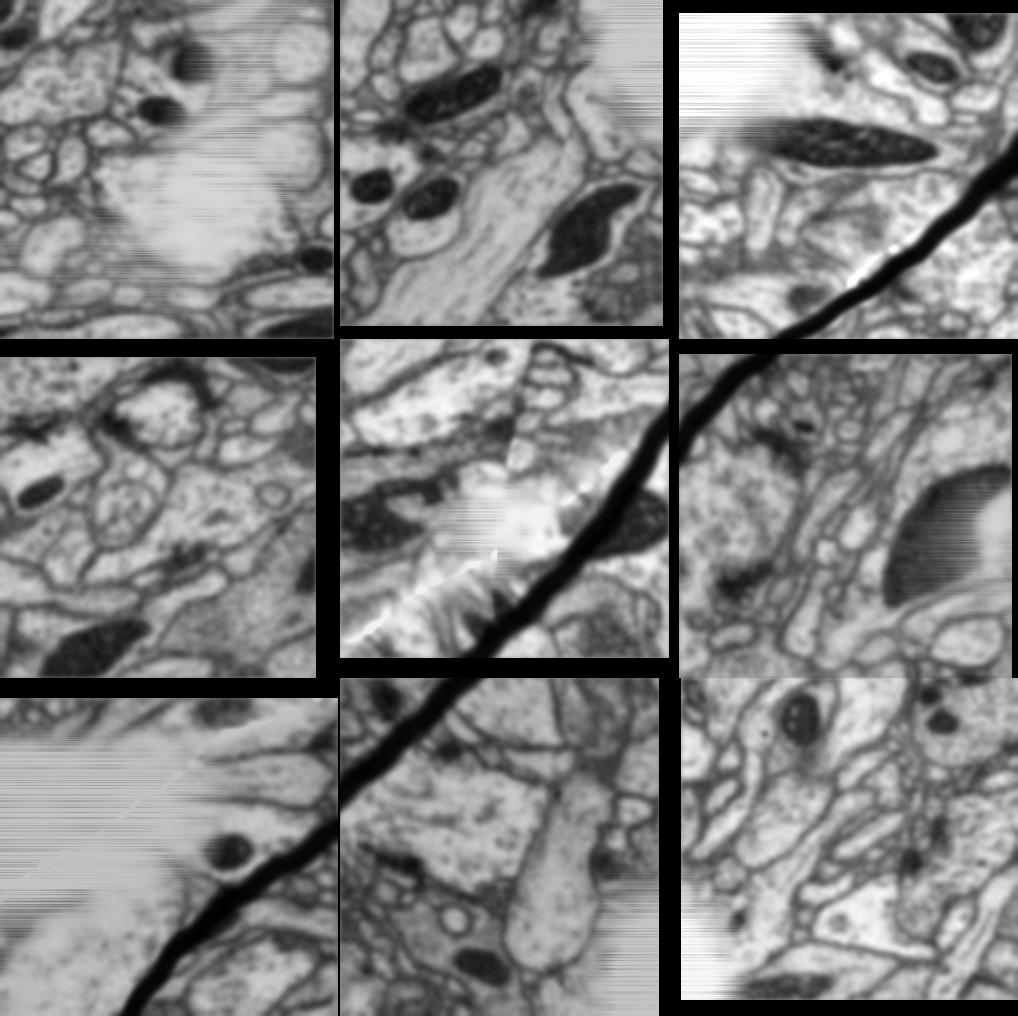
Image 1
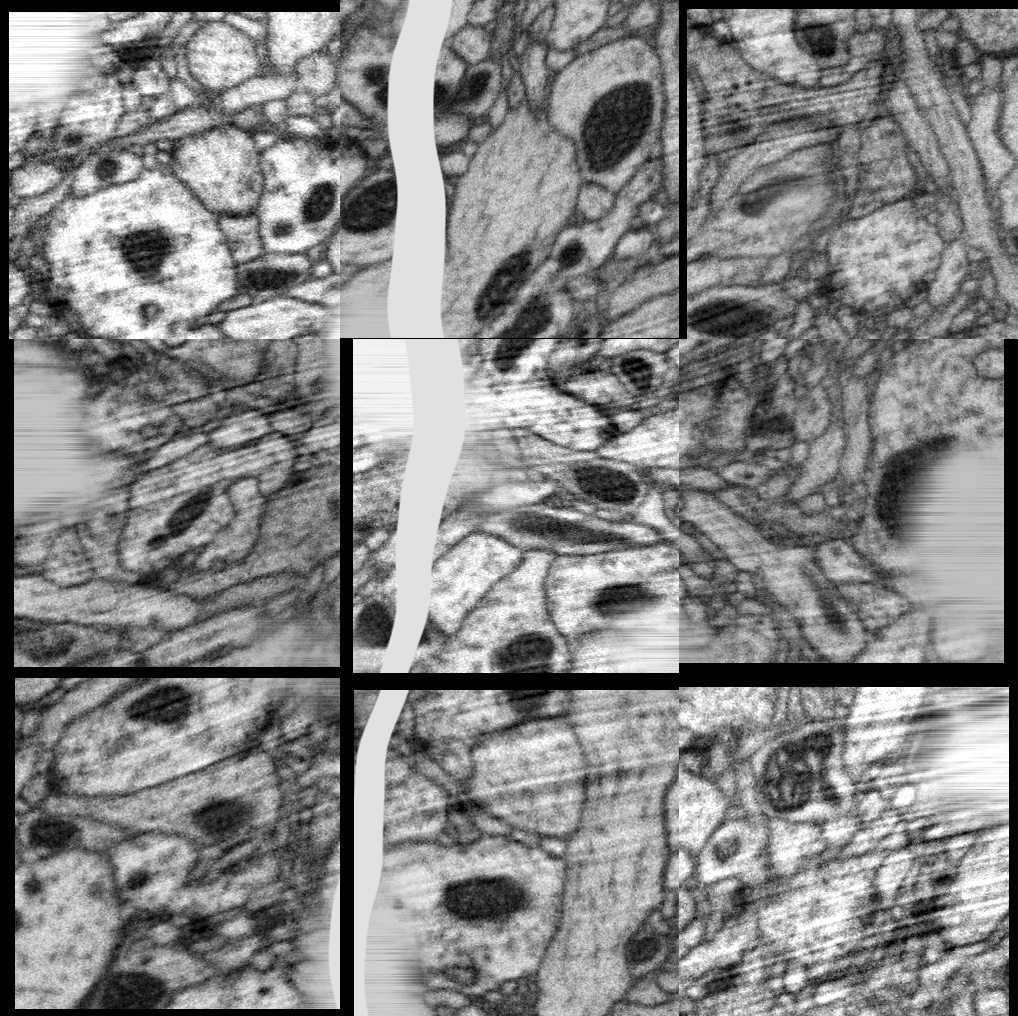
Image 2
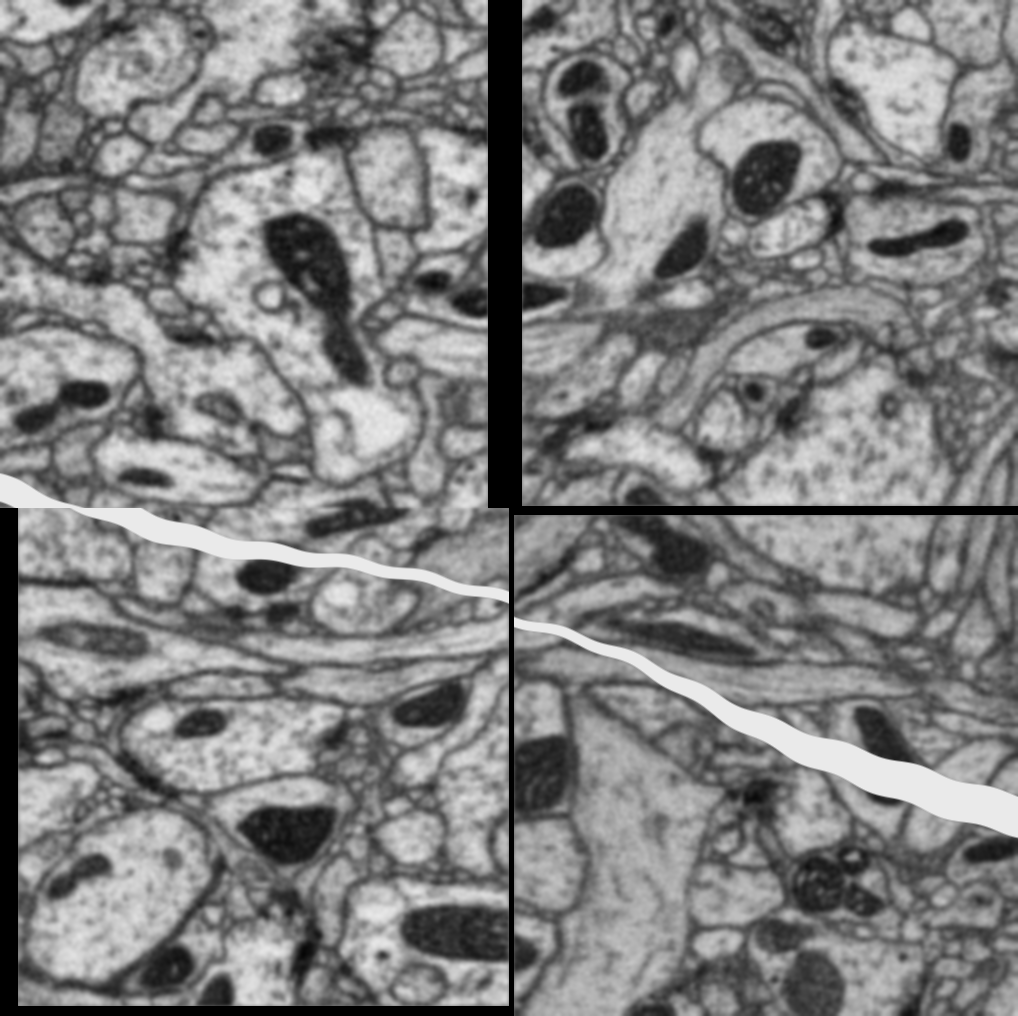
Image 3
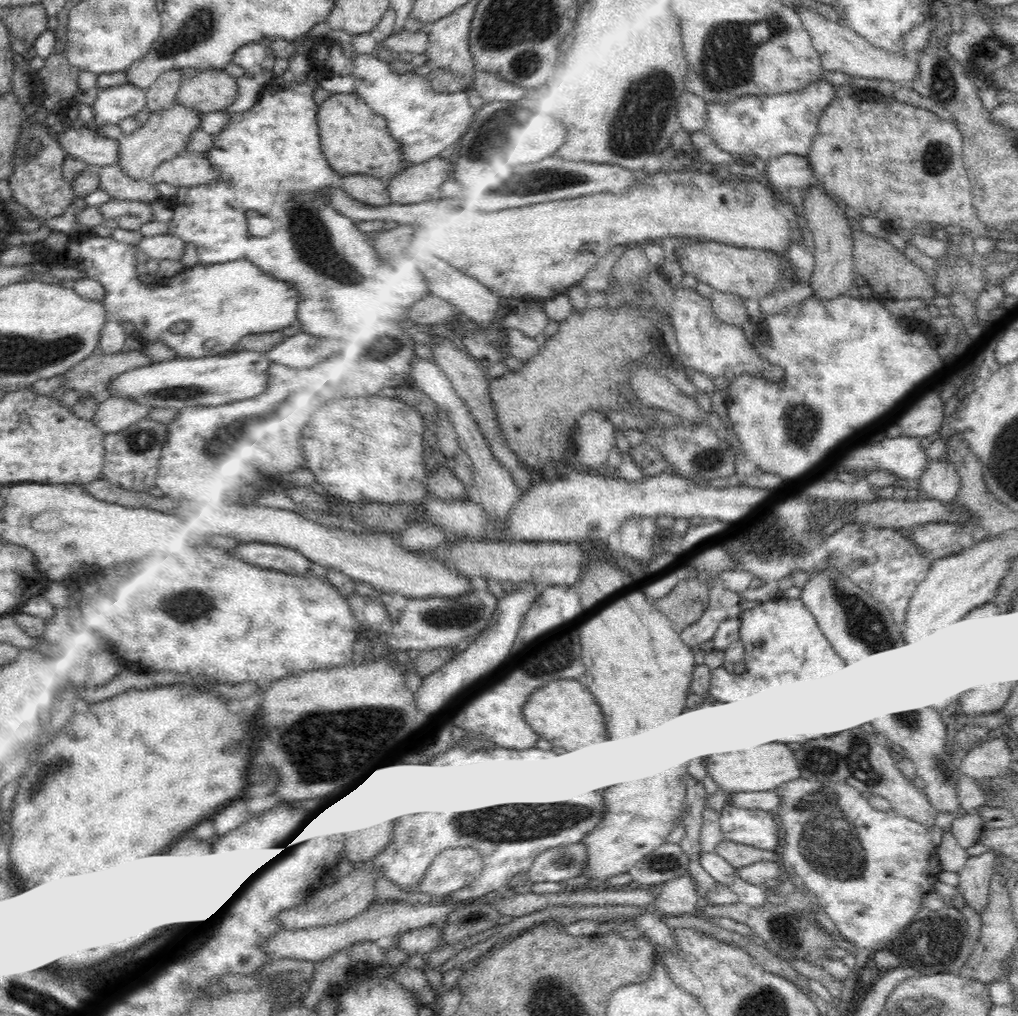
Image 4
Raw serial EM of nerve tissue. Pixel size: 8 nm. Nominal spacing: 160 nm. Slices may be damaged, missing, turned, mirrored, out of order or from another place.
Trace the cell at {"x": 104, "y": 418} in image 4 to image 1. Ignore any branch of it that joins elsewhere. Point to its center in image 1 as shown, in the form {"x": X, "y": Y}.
{"x": 28, "y": 543}

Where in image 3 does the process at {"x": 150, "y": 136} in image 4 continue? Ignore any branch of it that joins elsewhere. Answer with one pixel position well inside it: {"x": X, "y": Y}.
{"x": 144, "y": 219}

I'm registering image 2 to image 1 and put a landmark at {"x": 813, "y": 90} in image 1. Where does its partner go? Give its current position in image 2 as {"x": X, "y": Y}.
{"x": 711, "y": 73}

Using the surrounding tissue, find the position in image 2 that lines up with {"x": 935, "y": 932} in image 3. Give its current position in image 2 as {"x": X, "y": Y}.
{"x": 907, "y": 822}

